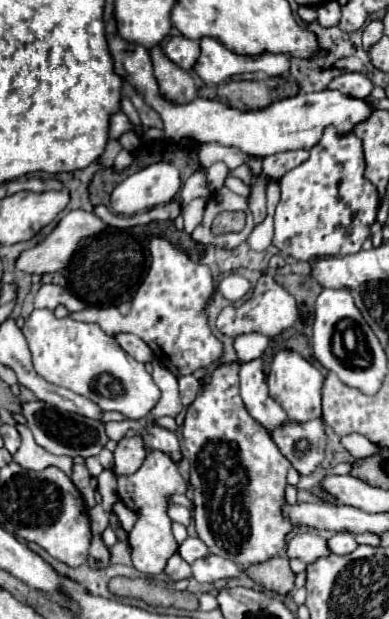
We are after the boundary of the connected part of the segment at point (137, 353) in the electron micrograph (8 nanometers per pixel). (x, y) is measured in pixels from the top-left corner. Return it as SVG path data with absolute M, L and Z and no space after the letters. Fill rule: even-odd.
M118 334L118 336L116 336L116 342L118 342L126 352L130 352L138 362L150 362L152 350L148 348L148 344L146 344L142 338L138 338L138 336L134 336L134 334Z

